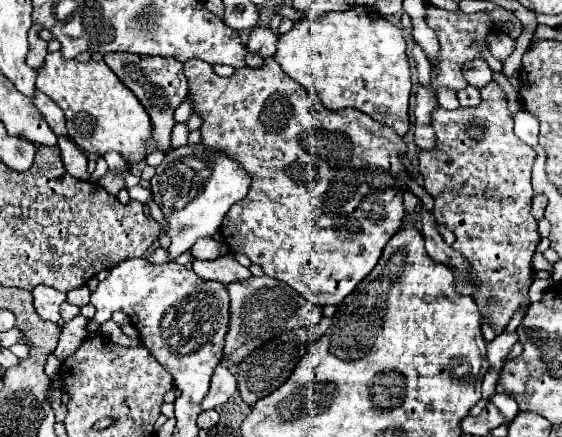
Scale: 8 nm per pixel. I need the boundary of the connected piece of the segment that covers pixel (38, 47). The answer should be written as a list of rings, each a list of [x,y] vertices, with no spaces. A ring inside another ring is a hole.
[[[32,25],[30,33],[28,33],[30,51],[28,51],[26,63],[28,63],[32,69],[36,69],[36,71],[44,65],[44,59],[46,59],[46,55],[48,55],[48,43],[38,37],[38,31],[40,31],[40,29],[42,29],[40,25]]]

